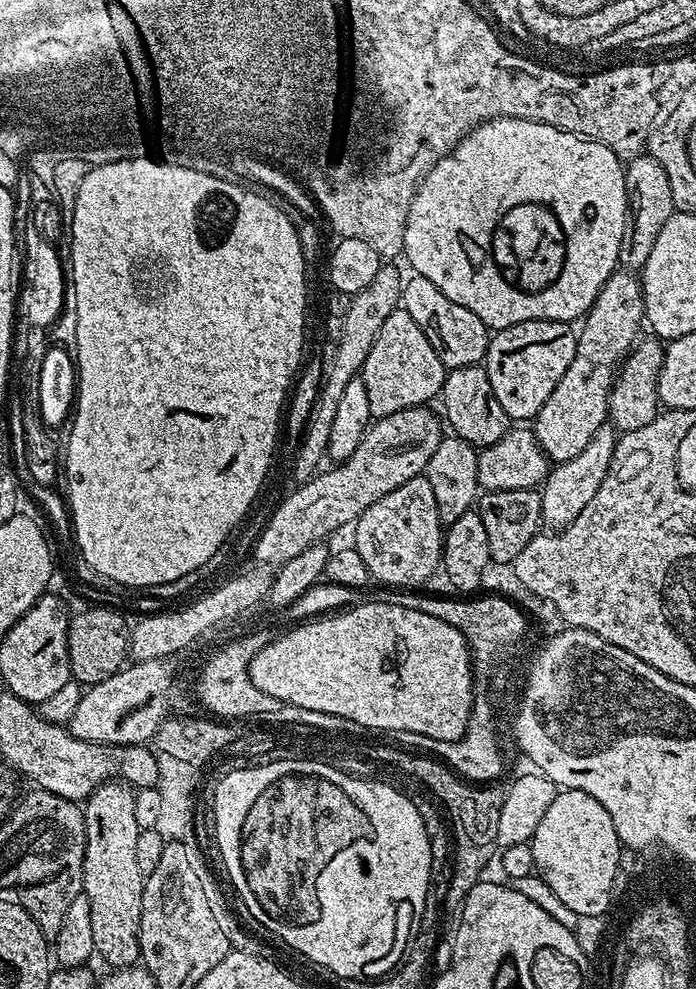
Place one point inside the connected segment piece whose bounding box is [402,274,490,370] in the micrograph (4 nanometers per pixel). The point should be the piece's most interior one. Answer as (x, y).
(460, 339)

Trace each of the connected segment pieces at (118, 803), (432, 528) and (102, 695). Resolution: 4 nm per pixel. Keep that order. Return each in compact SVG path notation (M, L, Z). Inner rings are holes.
M105 782L99 784L93 790L88 799L83 801L84 809L84 825L86 826L86 854L84 855L84 890L83 896L90 902L90 923L92 933L94 933L94 946L96 947L95 955L101 956L106 963L112 964L108 966L132 966L140 960L140 919L142 918L142 890L144 889L145 872L138 870L138 834L141 828L138 821L134 818L134 792L129 785L123 782Z
M427 475L410 478L410 482L390 490L390 494L382 494L355 521L355 549L362 554L362 562L366 562L366 570L375 583L377 580L380 584L405 584L412 588L426 583L435 572L437 575L442 564L445 529Z
M171 659L138 660L115 672L101 684L85 687L74 714L67 722L67 729L74 738L87 740L93 746L123 746L125 744L147 745L155 737L161 723L169 715L168 691L172 688L172 675L176 668Z

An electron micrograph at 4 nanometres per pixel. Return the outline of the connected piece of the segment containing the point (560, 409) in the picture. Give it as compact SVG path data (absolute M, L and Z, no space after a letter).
M628 270L613 272L579 325L574 362L570 362L558 386L554 386L550 398L546 398L546 406L542 406L531 421L538 446L542 446L549 461L561 464L574 458L574 454L579 454L586 442L594 438L594 430L608 420L608 395L612 382L624 357L637 343L641 335L640 324L642 328L644 323L644 295L639 279Z

